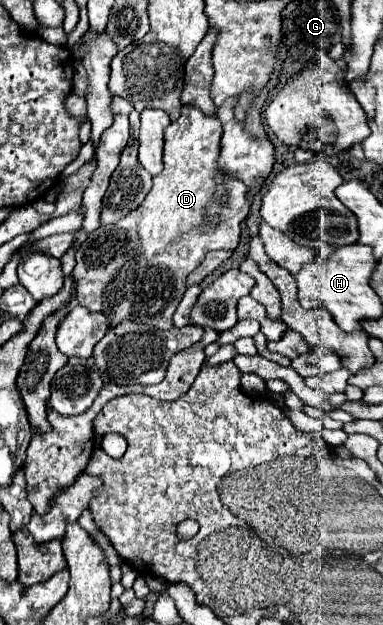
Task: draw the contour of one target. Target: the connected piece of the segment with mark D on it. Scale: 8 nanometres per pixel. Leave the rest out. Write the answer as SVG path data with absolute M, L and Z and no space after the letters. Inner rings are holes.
M183 105L181 107L181 115L169 123L169 127L165 129L165 147L163 147L163 171L159 175L153 177L153 187L149 191L149 195L145 197L145 201L135 209L131 211L127 217L123 217L121 221L117 221L115 225L101 225L97 231L89 233L89 239L85 243L81 243L81 247L75 251L75 259L77 259L77 265L73 269L73 279L77 281L77 301L91 309L91 311L105 311L105 315L109 315L109 323L111 327L129 319L129 321L137 321L141 323L143 319L149 319L149 327L157 327L157 329L169 329L173 327L173 313L185 293L185 281L187 281L187 275L203 261L205 253L207 251L213 251L213 249L235 249L237 243L239 243L239 229L241 229L241 223L245 221L245 217L249 215L249 201L245 199L245 185L241 181L227 181L227 185L237 185L237 197L235 199L229 199L223 207L221 205L213 205L213 191L215 191L215 165L217 165L217 151L219 151L219 139L221 139L221 123L215 115L205 115L201 109L193 107L193 105ZM205 211L209 213L219 213L219 225L213 229L213 231L197 231L197 223L201 223L201 215L205 215Z

